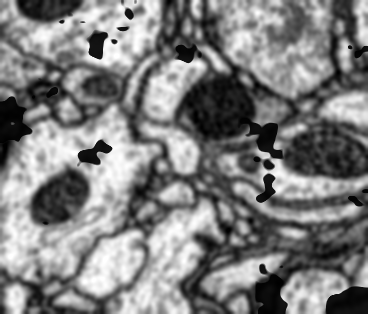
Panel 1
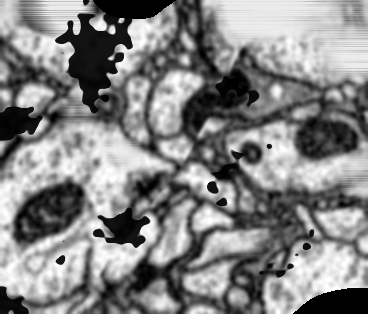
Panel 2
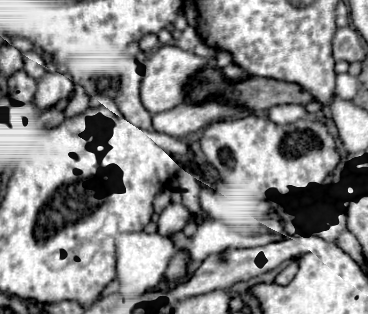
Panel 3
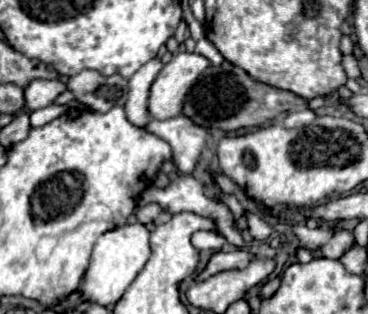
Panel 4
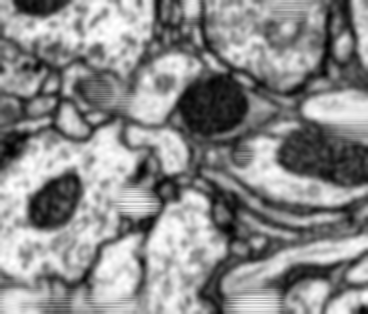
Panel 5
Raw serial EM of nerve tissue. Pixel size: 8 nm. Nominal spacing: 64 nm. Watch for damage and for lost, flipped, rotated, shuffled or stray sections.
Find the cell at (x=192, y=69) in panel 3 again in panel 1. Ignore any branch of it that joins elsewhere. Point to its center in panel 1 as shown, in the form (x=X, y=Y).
(x=166, y=86)

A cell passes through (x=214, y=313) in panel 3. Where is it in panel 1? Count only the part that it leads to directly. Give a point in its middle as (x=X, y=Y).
(x=243, y=274)

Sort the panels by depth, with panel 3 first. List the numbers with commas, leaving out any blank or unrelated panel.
3, 2, 4, 1, 5

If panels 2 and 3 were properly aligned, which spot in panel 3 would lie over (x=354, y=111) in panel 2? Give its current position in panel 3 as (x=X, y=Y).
(x=334, y=116)

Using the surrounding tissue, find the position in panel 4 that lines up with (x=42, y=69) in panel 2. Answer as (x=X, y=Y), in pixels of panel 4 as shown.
(x=48, y=62)

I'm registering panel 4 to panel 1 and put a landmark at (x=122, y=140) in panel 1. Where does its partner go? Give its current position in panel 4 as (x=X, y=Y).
(x=121, y=142)

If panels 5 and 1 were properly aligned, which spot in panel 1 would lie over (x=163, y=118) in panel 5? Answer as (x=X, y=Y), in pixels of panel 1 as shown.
(x=165, y=115)

